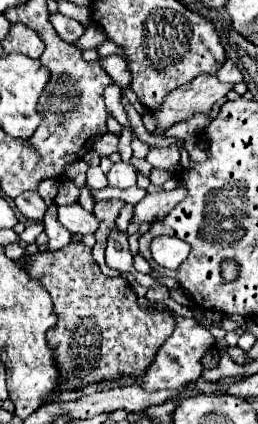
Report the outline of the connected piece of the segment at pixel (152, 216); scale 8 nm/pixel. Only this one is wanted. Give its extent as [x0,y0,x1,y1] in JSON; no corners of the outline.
[127,188,184,235]

